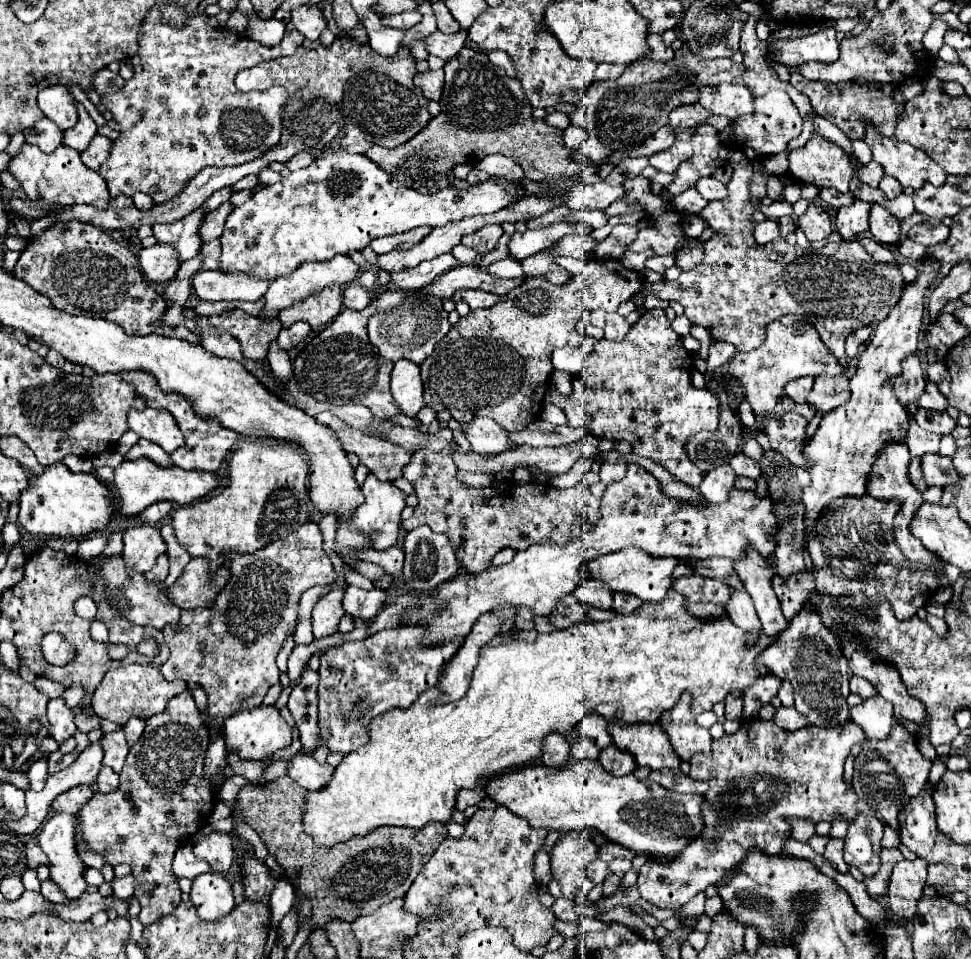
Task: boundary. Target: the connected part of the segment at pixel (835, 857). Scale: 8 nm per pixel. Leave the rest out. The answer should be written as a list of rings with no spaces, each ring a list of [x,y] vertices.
[[[830,838],[828,846],[826,846],[826,852],[824,852],[824,858],[842,874],[848,874],[848,864],[844,862],[842,858],[842,846],[844,846],[844,840],[838,840],[838,838]]]

